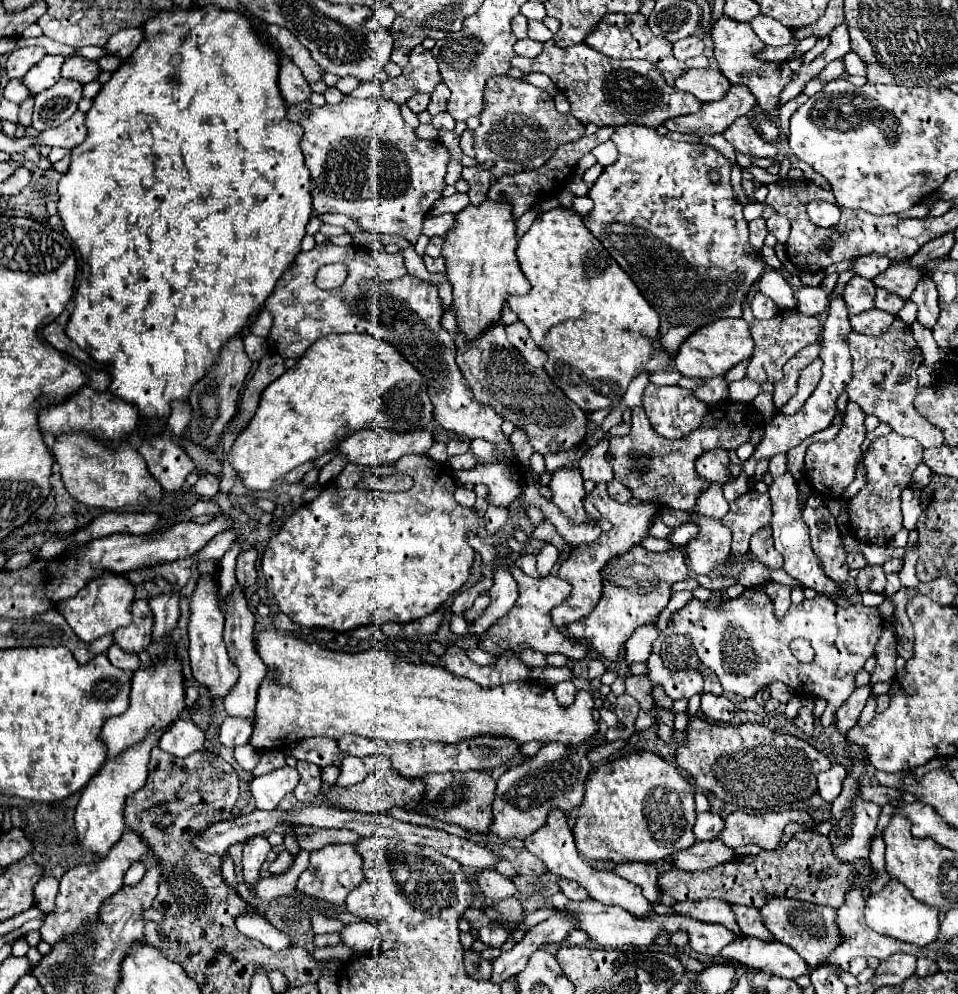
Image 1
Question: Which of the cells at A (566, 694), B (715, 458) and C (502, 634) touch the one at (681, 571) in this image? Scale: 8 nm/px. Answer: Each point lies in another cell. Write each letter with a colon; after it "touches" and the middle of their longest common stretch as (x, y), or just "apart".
A: apart
B: apart
C: touches (583, 641)

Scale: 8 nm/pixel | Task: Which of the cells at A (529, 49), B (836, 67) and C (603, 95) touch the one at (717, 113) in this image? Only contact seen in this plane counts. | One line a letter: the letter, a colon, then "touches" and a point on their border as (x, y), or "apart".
A: apart
B: apart
C: touches (683, 114)

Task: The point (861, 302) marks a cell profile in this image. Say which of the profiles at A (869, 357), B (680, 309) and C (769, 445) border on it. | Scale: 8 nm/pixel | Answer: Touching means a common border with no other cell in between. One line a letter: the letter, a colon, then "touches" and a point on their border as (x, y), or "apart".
A: apart
B: apart
C: touches (845, 305)

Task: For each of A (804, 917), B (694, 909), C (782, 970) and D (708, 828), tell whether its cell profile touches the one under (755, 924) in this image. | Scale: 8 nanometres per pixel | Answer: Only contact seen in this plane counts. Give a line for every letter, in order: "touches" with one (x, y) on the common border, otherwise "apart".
A: touches (764, 924)
B: touches (735, 918)
C: touches (757, 938)
D: apart

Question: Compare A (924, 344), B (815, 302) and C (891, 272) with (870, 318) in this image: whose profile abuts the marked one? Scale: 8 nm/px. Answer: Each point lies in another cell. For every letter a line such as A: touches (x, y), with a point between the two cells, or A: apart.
A: apart
B: apart
C: apart

